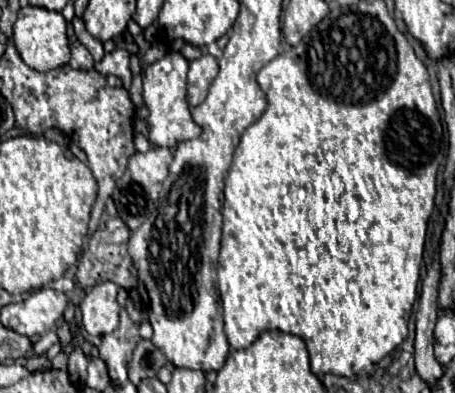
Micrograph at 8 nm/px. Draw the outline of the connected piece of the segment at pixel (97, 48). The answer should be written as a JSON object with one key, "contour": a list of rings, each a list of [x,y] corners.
{"contour":[[[73,18],[73,28],[75,28],[75,36],[79,38],[79,42],[91,52],[91,56],[95,58],[95,62],[99,62],[101,58],[103,58],[103,42],[101,40],[97,40],[97,38],[93,38],[87,30],[85,30],[85,24],[83,24],[83,20],[79,20],[79,18]]]}

